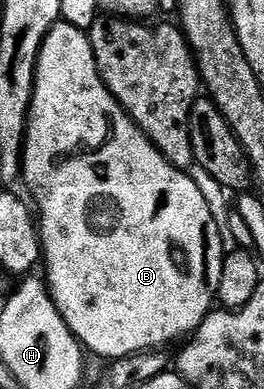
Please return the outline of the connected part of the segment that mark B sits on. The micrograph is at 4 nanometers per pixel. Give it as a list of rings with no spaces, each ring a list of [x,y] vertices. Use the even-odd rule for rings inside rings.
[[[64,22],[49,31],[48,38],[41,48],[37,67],[37,82],[34,88],[33,105],[29,111],[29,127],[25,139],[23,153],[24,183],[29,183],[33,196],[37,199],[36,211],[39,213],[39,231],[43,249],[43,269],[47,275],[47,285],[58,310],[67,322],[67,326],[77,336],[81,344],[91,353],[102,356],[105,362],[126,360],[128,356],[136,356],[138,352],[161,350],[172,340],[180,336],[188,337],[197,331],[202,323],[214,311],[218,303],[220,278],[227,248],[221,237],[221,228],[213,217],[213,208],[205,197],[205,192],[189,177],[188,171],[176,168],[171,161],[153,145],[135,121],[125,112],[121,103],[114,98],[111,90],[103,82],[101,71],[97,69],[95,54],[91,50],[88,32]]]

